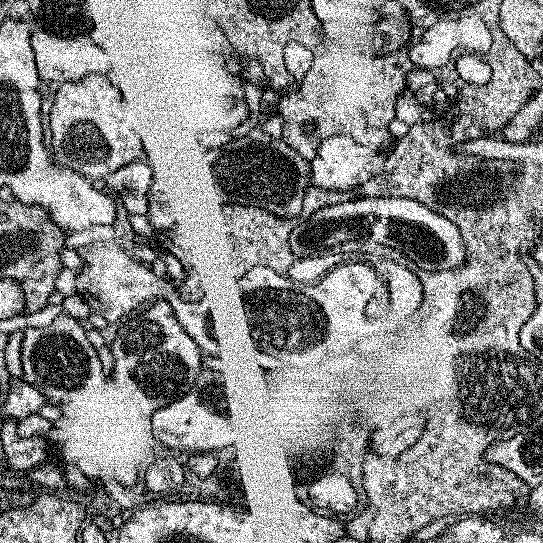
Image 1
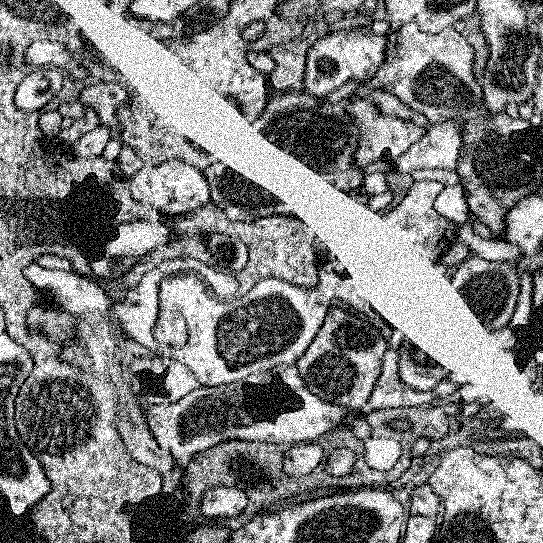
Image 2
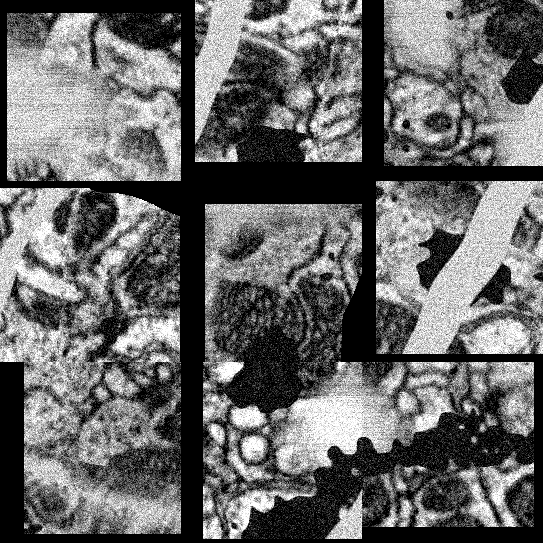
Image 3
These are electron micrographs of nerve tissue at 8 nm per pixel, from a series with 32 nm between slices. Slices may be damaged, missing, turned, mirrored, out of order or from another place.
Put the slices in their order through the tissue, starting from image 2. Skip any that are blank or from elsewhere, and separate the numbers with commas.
2, 3, 1

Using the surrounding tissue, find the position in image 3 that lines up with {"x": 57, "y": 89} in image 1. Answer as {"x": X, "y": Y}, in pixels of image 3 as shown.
{"x": 115, "y": 90}

